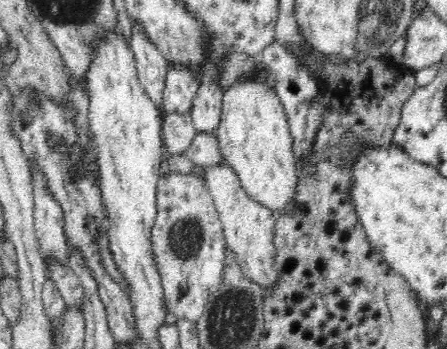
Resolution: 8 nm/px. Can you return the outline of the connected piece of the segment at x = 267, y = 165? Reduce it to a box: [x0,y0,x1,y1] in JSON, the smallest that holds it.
[213,77,298,214]

